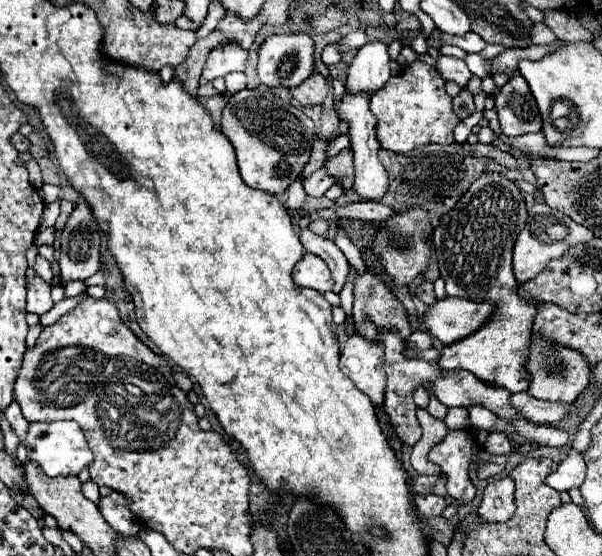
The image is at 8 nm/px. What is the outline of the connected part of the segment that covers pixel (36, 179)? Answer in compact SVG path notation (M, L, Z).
M30 159L30 161L26 163L26 169L28 169L28 179L30 179L30 183L38 189L38 187L42 185L42 175L40 175L40 167L38 167L38 163L36 163L34 159Z

